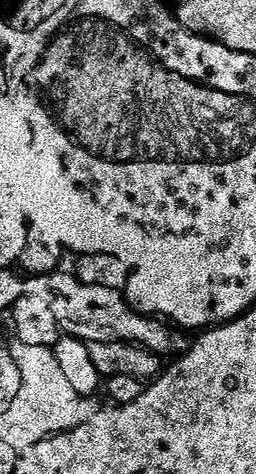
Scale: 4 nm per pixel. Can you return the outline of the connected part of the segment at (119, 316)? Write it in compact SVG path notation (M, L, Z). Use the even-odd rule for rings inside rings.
M72 273L67 279L54 278L52 283L60 283L60 291L52 291L52 299L48 299L48 303L52 303L52 315L56 315L56 301L58 301L58 297L66 295L66 289L74 289L74 297L68 299L70 311L74 311L74 315L84 313L84 315L78 315L74 319L68 319L68 321L60 319L60 323L64 323L63 334L65 336L81 339L87 344L131 343L160 357L164 357L164 354L176 343L176 335L171 331L173 328L167 322L156 317L148 318L140 315L119 290L103 287L100 284L81 283L77 276Z

